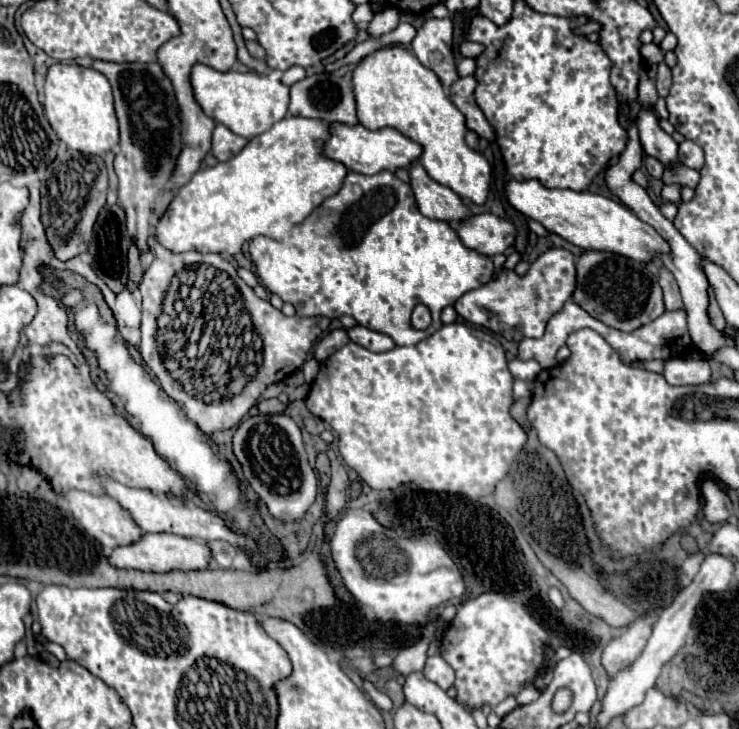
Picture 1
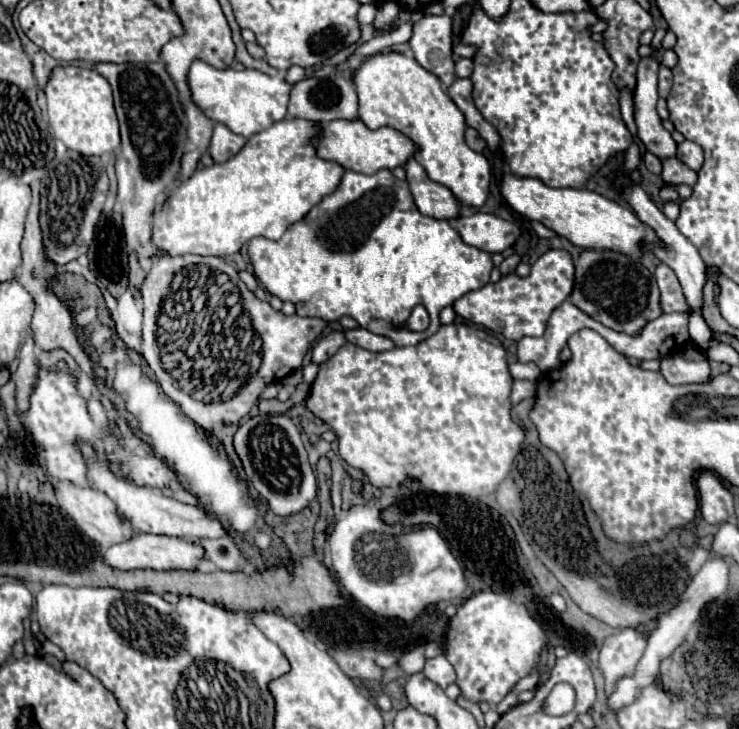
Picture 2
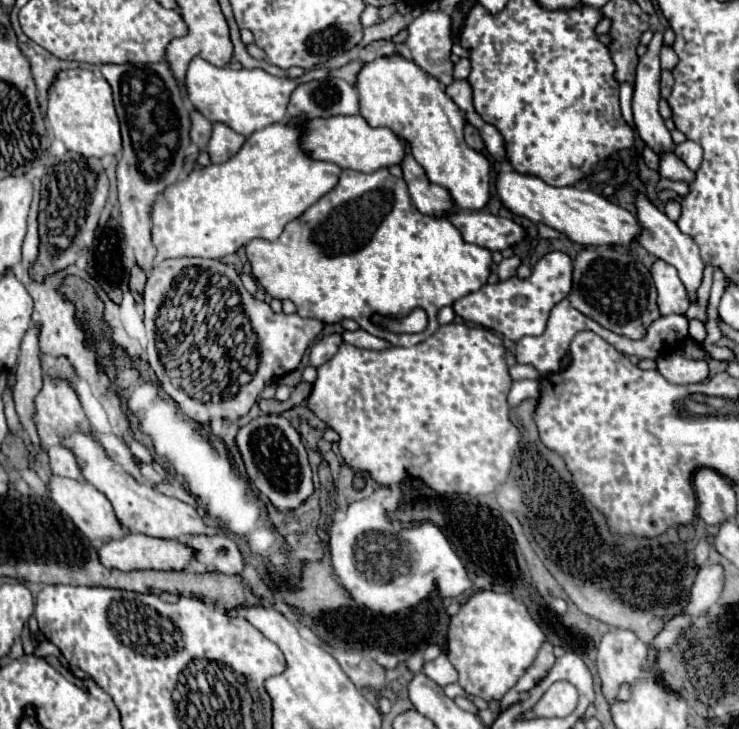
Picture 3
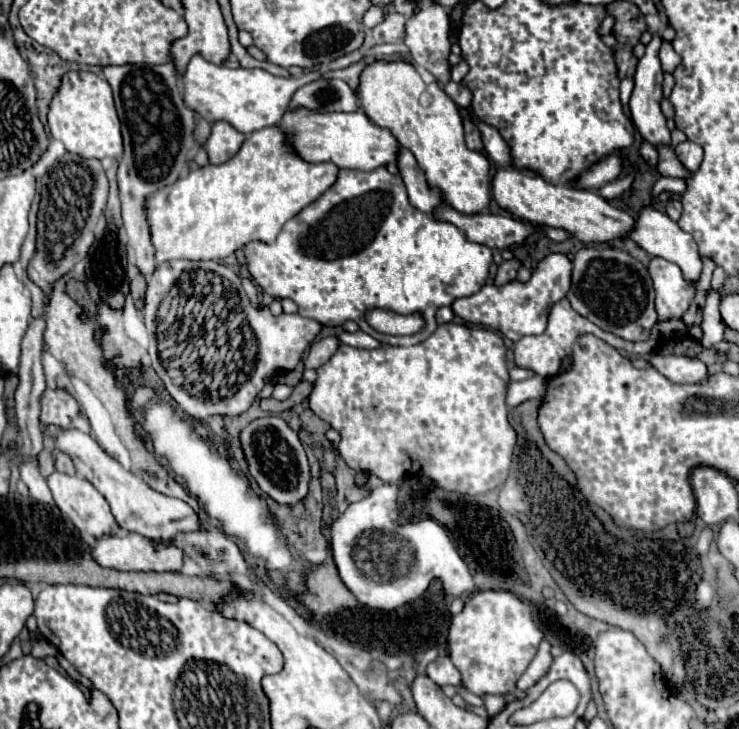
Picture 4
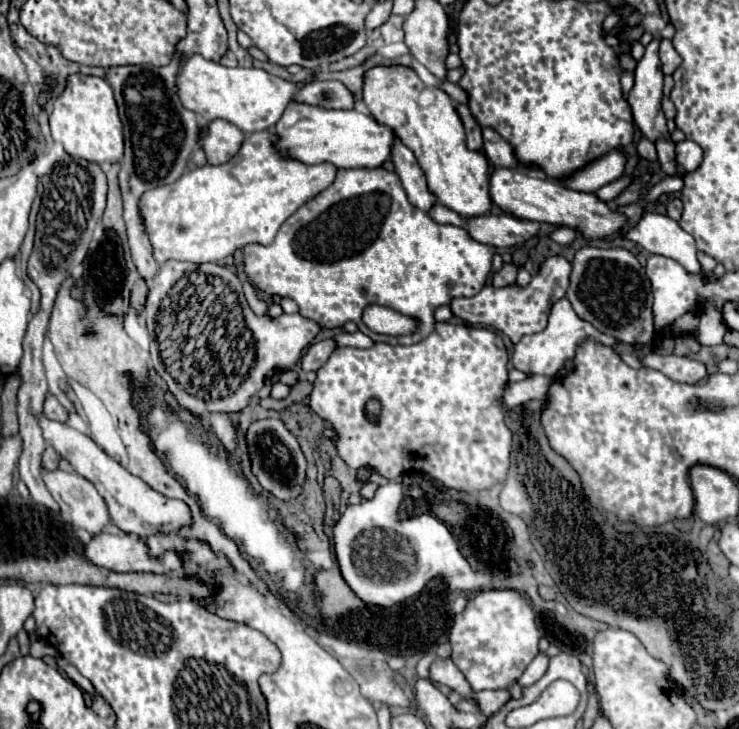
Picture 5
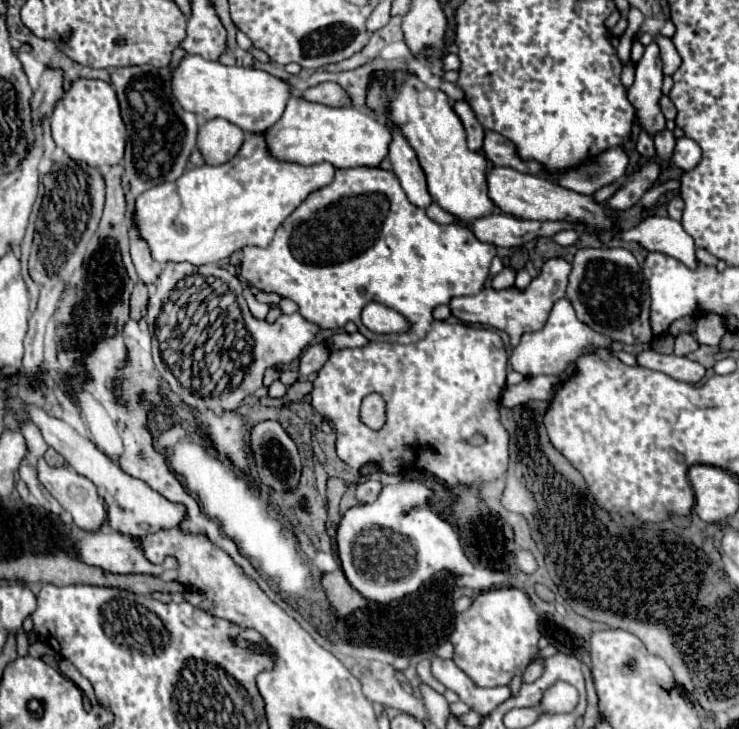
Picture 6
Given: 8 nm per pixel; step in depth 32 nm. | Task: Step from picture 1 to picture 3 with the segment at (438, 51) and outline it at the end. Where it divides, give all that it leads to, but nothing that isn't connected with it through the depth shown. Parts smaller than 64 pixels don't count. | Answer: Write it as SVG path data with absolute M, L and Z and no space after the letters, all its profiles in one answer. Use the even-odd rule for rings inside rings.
M442 10L422 12L408 24L408 32L406 44L412 50L414 62L444 86L452 84L454 64L450 60L450 16Z

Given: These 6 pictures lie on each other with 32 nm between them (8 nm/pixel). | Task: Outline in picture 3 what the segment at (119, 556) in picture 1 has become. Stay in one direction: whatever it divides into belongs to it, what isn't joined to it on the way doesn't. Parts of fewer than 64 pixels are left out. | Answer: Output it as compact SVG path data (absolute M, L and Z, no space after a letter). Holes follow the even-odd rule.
M128 534L128 538L104 544L98 552L100 562L104 566L118 568L118 570L148 570L148 568L152 568L152 570L184 570L194 560L194 554L196 554L196 550L188 544L182 544L178 540L144 536L144 534Z

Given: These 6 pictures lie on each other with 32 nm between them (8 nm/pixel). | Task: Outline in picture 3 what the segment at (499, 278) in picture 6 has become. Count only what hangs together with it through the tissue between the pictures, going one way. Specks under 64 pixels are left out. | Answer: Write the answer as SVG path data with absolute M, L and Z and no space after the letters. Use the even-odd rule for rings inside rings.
M516 254L510 256L510 258L504 258L504 260L498 264L498 276L500 276L500 280L506 280L506 278L514 276L518 266L520 266L520 258L518 258Z

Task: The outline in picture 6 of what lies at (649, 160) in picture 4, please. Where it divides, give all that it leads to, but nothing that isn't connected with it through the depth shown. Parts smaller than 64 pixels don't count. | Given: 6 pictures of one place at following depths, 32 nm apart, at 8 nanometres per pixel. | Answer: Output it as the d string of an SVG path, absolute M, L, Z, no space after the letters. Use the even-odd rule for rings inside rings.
M640 132L640 138L638 138L638 142L636 142L636 150L638 150L644 158L648 158L648 160L656 160L654 142L652 142L652 138L650 138L646 132Z

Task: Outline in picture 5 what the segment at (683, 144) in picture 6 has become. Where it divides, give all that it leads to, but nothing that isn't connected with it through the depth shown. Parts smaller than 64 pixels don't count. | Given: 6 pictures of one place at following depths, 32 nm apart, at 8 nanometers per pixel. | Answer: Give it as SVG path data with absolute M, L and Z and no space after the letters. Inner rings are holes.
M684 140L684 142L678 142L676 144L676 162L686 172L696 170L700 166L700 160L702 160L702 148L696 142Z

